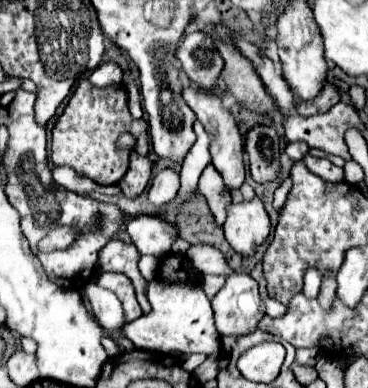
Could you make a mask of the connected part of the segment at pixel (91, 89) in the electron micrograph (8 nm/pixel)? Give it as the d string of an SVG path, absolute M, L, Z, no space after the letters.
M80 80L64 112L52 128L50 158L54 166L70 166L78 174L94 180L96 184L116 184L128 170L128 148L118 148L116 142L122 134L132 134L136 140L144 138L144 120L134 120L128 112L124 84L96 88L88 80Z

